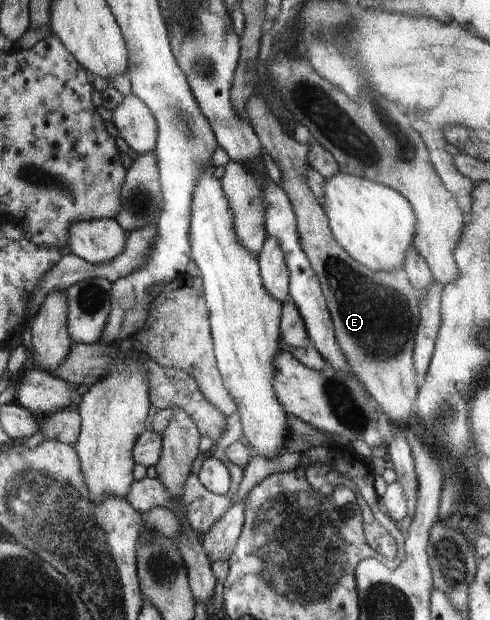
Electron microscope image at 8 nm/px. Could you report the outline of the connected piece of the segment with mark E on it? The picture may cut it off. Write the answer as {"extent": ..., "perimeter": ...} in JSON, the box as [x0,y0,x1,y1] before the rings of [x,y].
{"extent":[244,94,419,426],"perimeter":[[[259,94],[245,102],[244,110],[249,126],[257,136],[262,149],[271,158],[282,175],[282,188],[289,196],[295,217],[299,243],[307,256],[311,268],[320,283],[327,309],[332,319],[335,340],[347,364],[366,392],[375,398],[383,416],[395,426],[407,422],[411,414],[413,398],[417,396],[415,382],[413,340],[419,324],[419,300],[406,276],[406,270],[397,268],[393,272],[373,272],[358,264],[334,238],[330,222],[321,204],[316,200],[306,179],[309,169],[310,142],[301,144],[281,128],[281,123],[271,113]]]}

